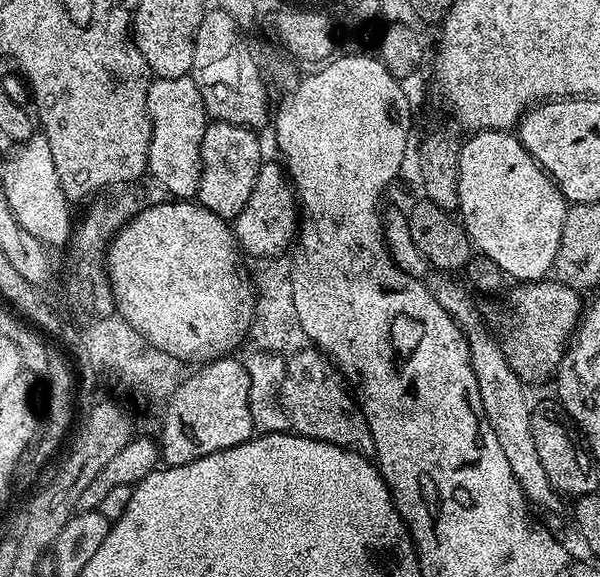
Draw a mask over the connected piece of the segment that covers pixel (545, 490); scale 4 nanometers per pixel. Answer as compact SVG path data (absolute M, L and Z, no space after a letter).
M393 211L385 217L385 240L389 249L389 254L397 266L420 281L432 291L433 298L453 320L461 326L465 332L465 337L469 341L469 354L471 355L472 370L475 371L477 396L480 412L485 421L495 432L495 437L499 440L499 447L503 450L503 455L507 458L507 463L511 466L512 474L515 475L516 482L525 495L525 500L533 506L537 501L542 504L539 509L543 513L557 513L565 515L567 507L564 507L562 496L551 487L550 480L546 477L543 463L540 462L539 451L535 448L534 440L531 436L531 403L527 401L525 395L524 382L507 363L503 355L502 347L496 338L489 337L483 325L480 313L472 299L474 296L466 287L460 285L452 278L452 274L445 271L433 271L429 261L415 247L414 240L411 239L408 216L404 212Z

